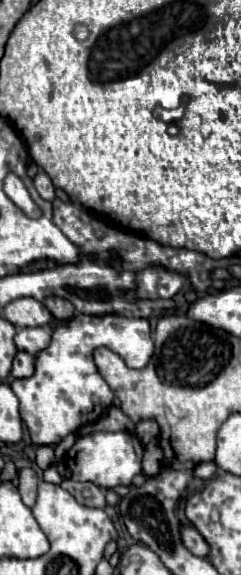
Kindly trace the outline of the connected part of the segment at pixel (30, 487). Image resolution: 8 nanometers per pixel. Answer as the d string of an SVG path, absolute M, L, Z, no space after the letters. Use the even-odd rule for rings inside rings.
M31 468L19 470L19 494L23 504L33 508L37 500L37 474Z

